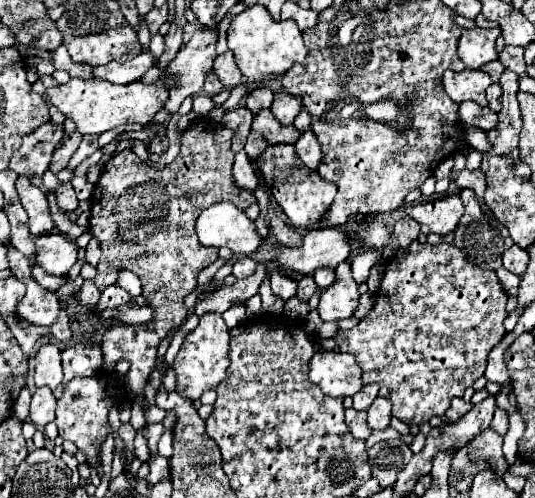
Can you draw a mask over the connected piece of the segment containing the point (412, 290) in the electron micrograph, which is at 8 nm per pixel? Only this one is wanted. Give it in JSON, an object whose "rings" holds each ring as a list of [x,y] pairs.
{"rings":[[[414,241],[408,249],[398,249],[398,253],[388,259],[386,263],[386,271],[384,271],[384,277],[382,277],[382,285],[380,285],[380,291],[376,295],[376,303],[372,307],[372,311],[362,319],[362,323],[350,331],[340,331],[334,339],[336,343],[340,345],[340,351],[344,353],[350,353],[356,357],[358,365],[362,367],[364,375],[364,383],[378,383],[380,385],[380,397],[388,399],[392,403],[392,415],[404,423],[412,421],[412,423],[428,423],[432,417],[442,417],[444,411],[450,407],[450,401],[454,397],[462,397],[464,391],[468,387],[474,385],[474,381],[478,377],[484,375],[486,371],[486,363],[488,363],[488,353],[500,343],[500,339],[506,335],[506,329],[504,329],[504,319],[506,319],[506,291],[502,289],[498,277],[494,271],[486,271],[486,269],[480,269],[480,267],[474,267],[464,255],[462,251],[456,247],[456,245],[448,245],[448,243],[442,243],[442,245],[430,245],[430,243],[420,243],[420,241]]]}

